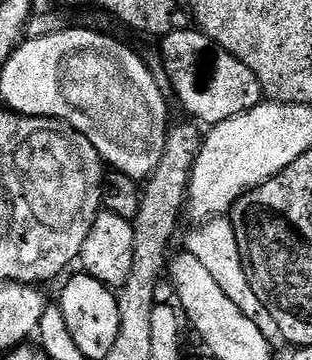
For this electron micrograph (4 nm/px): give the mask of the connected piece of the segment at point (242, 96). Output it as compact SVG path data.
M199 29L171 33L160 40L159 47L165 75L190 120L216 125L255 109L263 101L259 77Z

